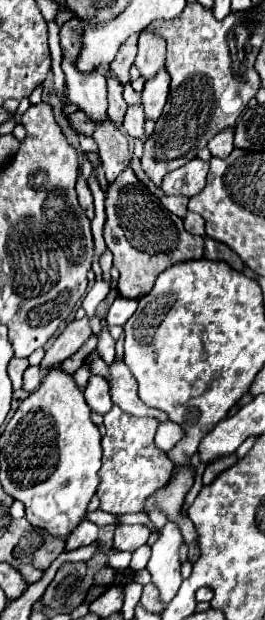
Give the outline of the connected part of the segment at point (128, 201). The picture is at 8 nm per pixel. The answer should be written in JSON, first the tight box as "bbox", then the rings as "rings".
{"bbox":[105,168,203,298],"rings":[[[127,168],[115,184],[109,184],[105,206],[105,242],[113,254],[113,266],[121,272],[119,294],[123,298],[141,298],[151,292],[157,276],[169,266],[203,258],[203,238],[189,234],[183,228],[183,220],[167,212],[163,206],[159,208],[159,198],[149,194],[131,168]]]}

